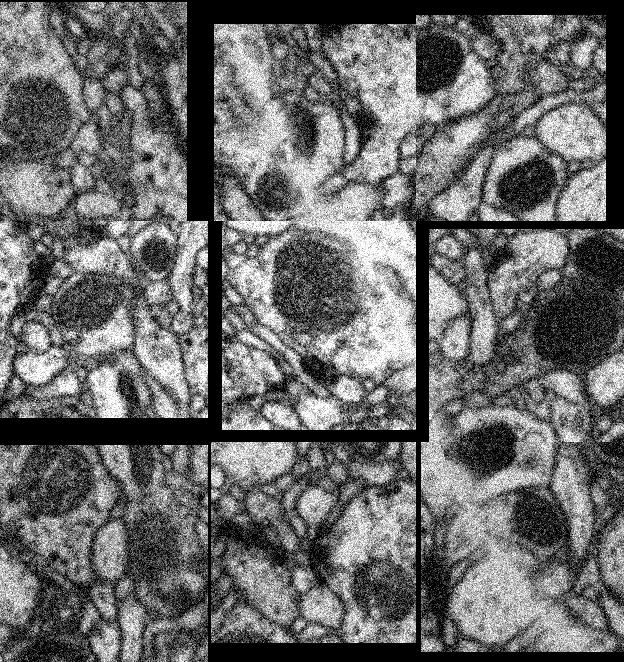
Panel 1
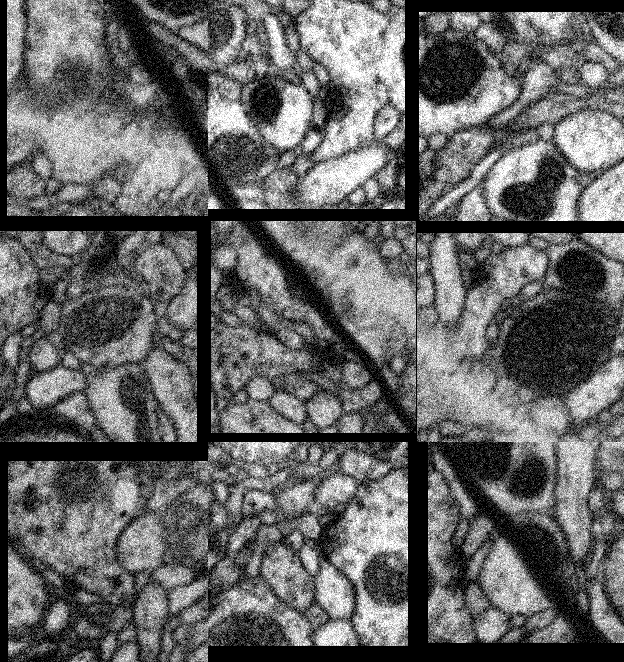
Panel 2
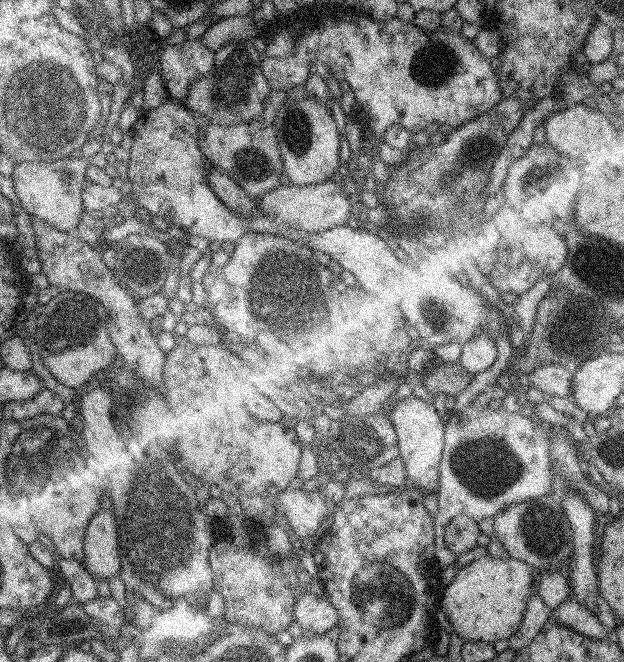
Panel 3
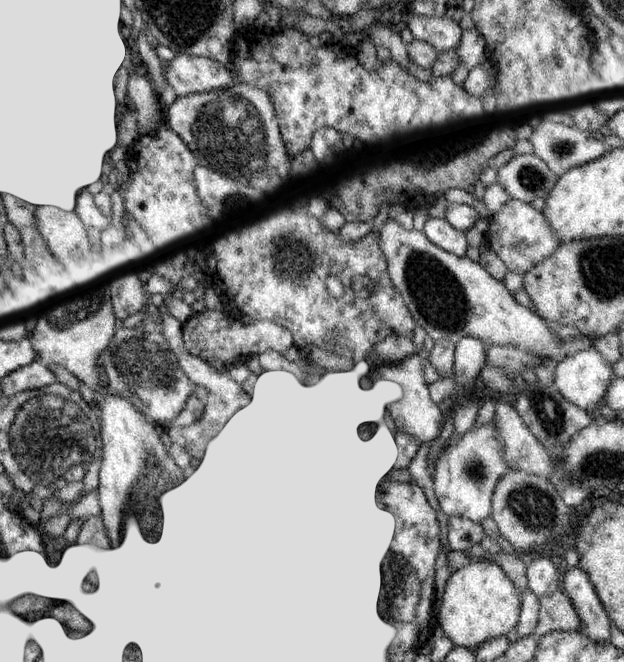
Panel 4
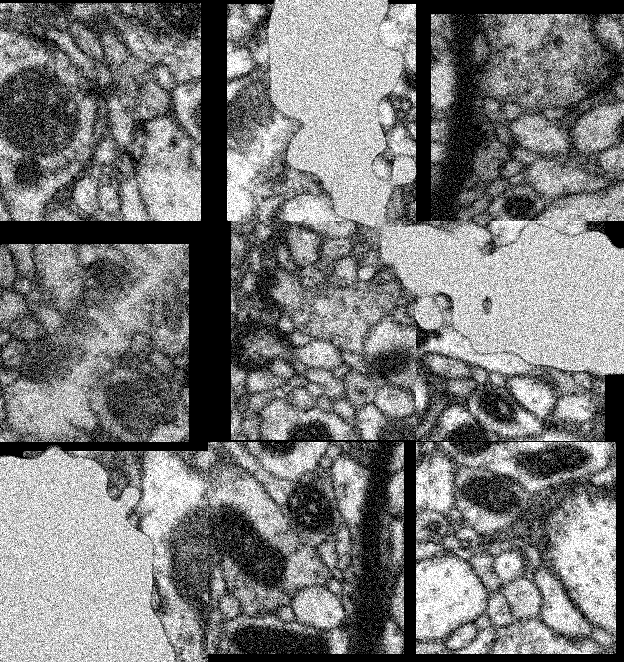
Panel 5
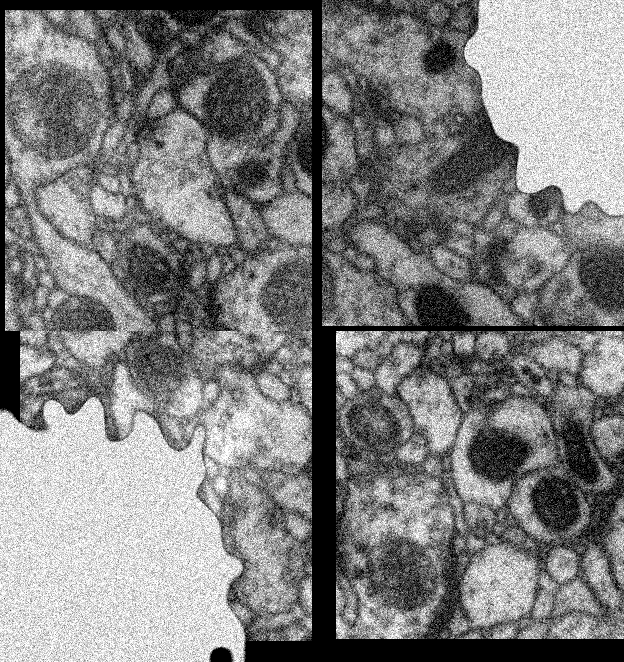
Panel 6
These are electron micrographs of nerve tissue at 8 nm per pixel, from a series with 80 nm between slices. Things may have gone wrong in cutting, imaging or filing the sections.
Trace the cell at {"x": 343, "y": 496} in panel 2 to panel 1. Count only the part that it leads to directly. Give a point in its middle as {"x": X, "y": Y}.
{"x": 315, "y": 504}

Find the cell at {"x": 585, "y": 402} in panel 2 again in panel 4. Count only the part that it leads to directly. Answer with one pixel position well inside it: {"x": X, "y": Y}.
{"x": 583, "y": 379}

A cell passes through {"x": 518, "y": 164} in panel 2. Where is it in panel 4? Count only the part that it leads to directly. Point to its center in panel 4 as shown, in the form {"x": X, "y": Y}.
{"x": 560, "y": 147}

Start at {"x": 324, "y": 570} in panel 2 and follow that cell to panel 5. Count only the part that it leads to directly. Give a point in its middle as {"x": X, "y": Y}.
{"x": 314, "y": 606}

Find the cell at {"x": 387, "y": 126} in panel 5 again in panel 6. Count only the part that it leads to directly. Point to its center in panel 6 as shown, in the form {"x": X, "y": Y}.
{"x": 334, "y": 92}

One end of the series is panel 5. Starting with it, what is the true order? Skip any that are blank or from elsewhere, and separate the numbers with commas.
5, 4, 6, 3, 1, 2

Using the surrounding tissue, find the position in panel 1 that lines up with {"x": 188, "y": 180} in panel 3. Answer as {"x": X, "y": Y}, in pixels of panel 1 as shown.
{"x": 178, "y": 188}

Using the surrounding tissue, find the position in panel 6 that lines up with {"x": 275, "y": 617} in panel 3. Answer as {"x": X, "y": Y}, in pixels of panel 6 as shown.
{"x": 287, "y": 599}

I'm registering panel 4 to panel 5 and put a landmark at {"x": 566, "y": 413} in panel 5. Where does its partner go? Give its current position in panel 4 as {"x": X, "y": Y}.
{"x": 603, "y": 407}

